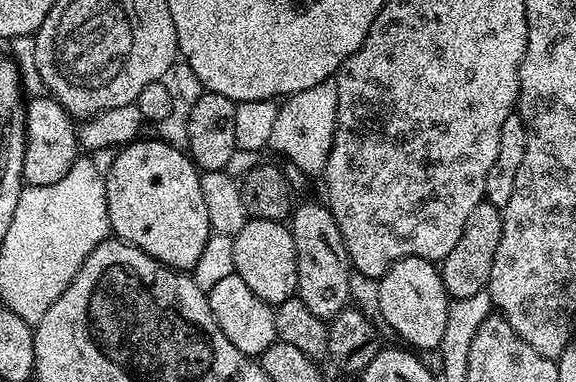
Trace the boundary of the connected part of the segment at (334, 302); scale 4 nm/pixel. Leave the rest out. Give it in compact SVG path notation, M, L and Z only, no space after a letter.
M327 203L300 204L293 207L290 227L294 238L294 254L298 266L298 282L296 295L306 302L318 318L326 322L333 316L349 307L352 296L352 276L354 269L348 258L348 247L338 230L338 222Z

